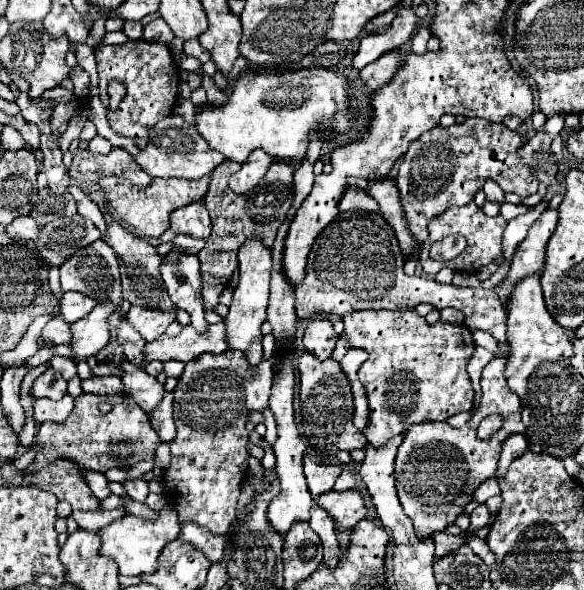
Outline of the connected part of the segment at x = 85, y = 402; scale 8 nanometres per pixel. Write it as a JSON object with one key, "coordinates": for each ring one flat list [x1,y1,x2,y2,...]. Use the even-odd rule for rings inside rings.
{"coordinates":[[83,394,75,400,75,410,69,420,55,424,45,422,37,432,37,442,31,446,37,456,27,472,37,472,47,468,57,460,73,460,77,466,95,472,107,472,109,468,127,468,141,460,153,460,159,446,159,436,151,428,149,416,131,396,93,396],[101,402,109,402,111,412,103,414,99,410]]}

